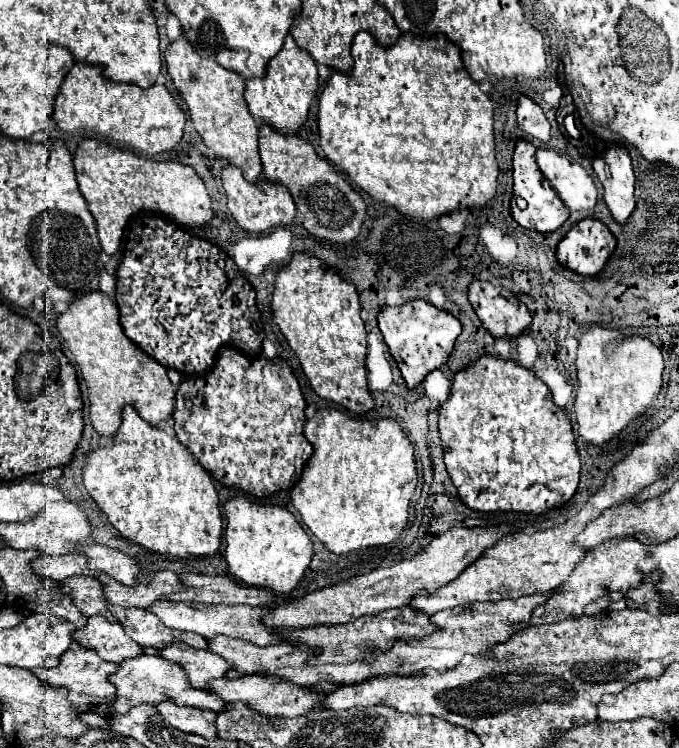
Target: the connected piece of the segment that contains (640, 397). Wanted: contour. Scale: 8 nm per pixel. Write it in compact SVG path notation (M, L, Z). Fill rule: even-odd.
M593 326L581 338L577 346L577 396L575 418L579 424L579 436L585 442L601 446L615 438L633 418L643 414L661 390L663 356L661 350L643 336L629 336L613 342L613 332Z

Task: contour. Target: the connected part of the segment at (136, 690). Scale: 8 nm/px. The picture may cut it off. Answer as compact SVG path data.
M137 656L133 660L125 660L119 668L117 674L113 674L111 684L117 688L119 696L117 696L117 704L113 706L117 714L125 714L129 712L129 708L147 702L147 704L159 704L163 700L173 700L179 706L195 706L195 708L203 708L203 710L213 710L213 712L221 712L221 708L227 706L227 702L221 700L219 694L215 692L207 692L207 690L197 690L189 684L189 678L185 674L185 670L169 660L163 660L159 656Z

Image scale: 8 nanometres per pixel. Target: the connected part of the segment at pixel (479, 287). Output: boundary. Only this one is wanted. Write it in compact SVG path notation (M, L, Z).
M473 280L469 284L469 302L493 338L517 338L531 324L527 306L509 290L491 282Z

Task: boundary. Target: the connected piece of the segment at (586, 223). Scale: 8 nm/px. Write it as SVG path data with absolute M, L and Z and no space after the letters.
M585 218L571 226L557 246L559 264L583 276L595 276L603 270L611 252L615 250L615 236L595 218Z

